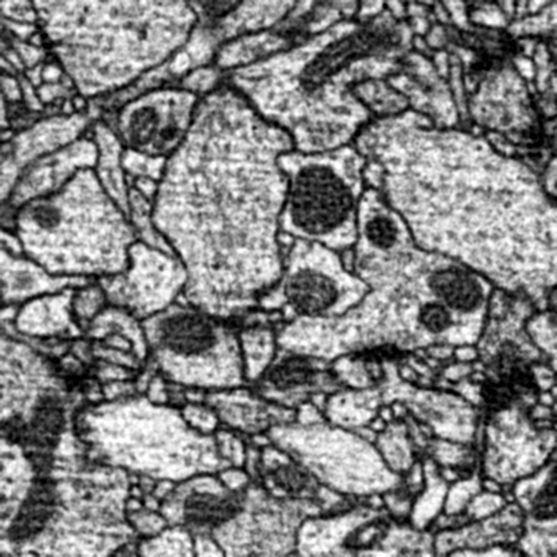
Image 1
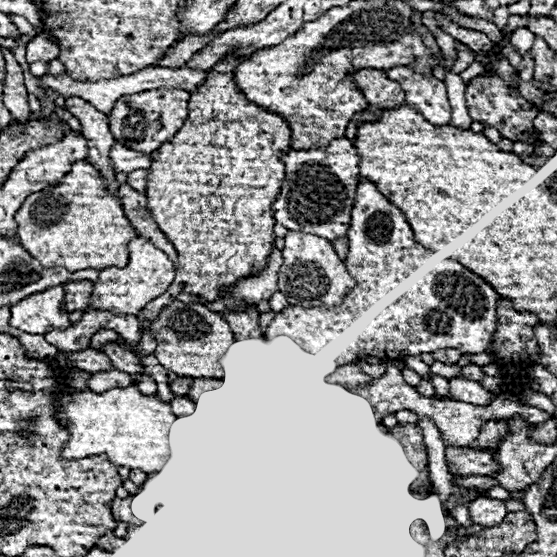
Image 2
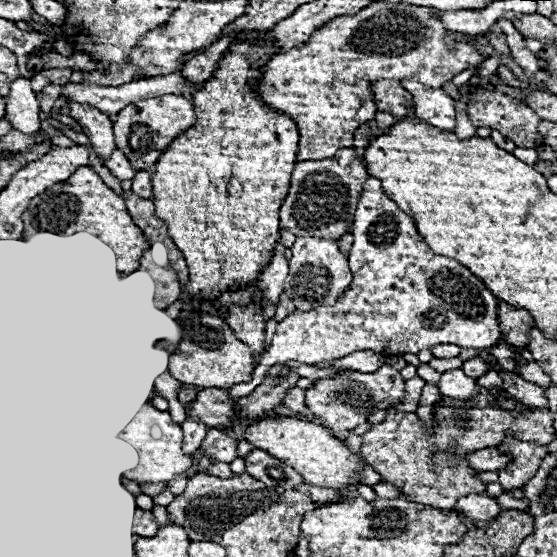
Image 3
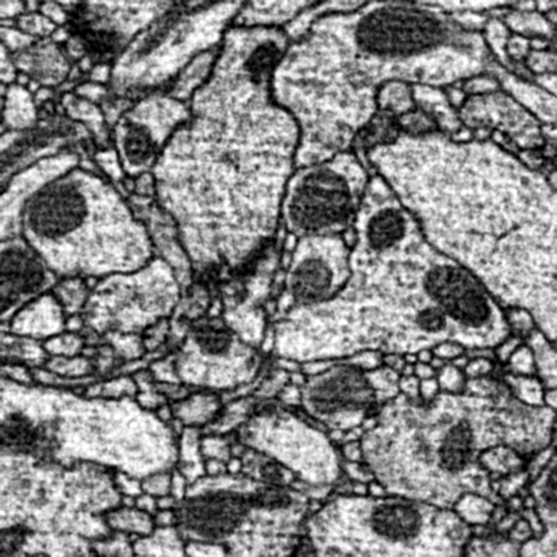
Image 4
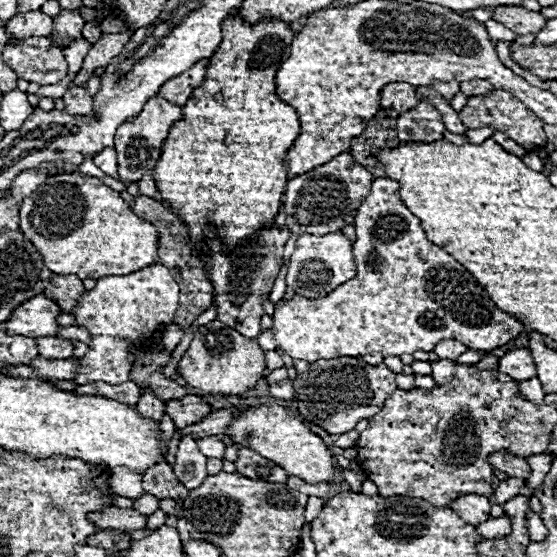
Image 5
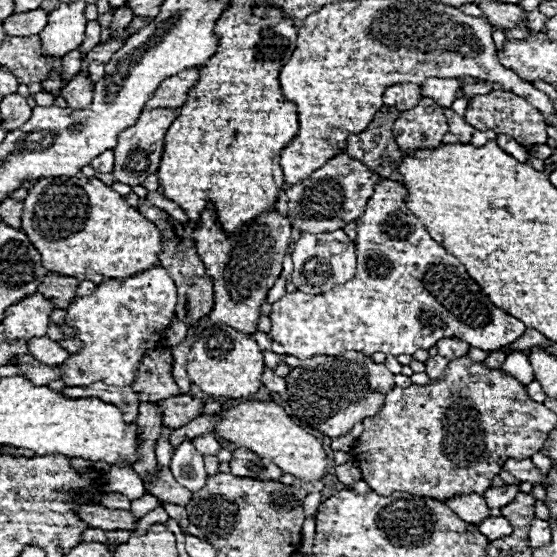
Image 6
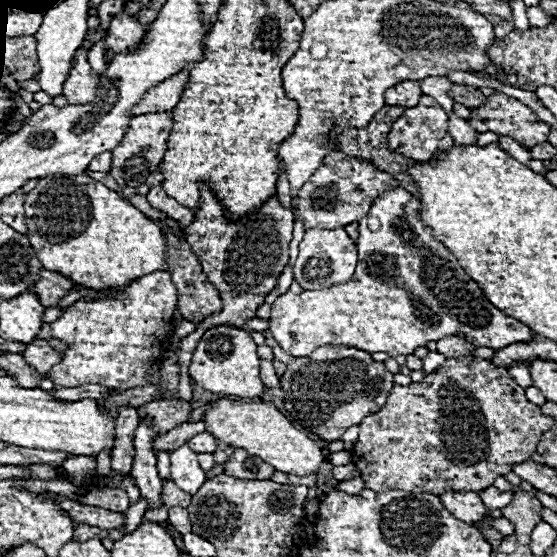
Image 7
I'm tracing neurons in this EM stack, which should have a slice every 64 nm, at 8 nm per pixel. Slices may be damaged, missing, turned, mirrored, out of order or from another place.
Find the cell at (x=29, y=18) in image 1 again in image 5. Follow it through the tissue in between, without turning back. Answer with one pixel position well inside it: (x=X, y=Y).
(x=4, y=7)

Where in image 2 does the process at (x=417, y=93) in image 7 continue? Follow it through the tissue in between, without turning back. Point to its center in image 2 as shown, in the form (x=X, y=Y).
(x=375, y=86)

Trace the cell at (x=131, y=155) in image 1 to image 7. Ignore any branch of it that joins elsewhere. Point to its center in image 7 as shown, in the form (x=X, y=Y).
(x=102, y=164)

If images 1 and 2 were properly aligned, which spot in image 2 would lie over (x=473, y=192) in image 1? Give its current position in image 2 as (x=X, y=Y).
(x=470, y=189)

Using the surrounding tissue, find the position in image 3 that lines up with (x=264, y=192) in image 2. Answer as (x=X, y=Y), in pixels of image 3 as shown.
(x=270, y=199)

